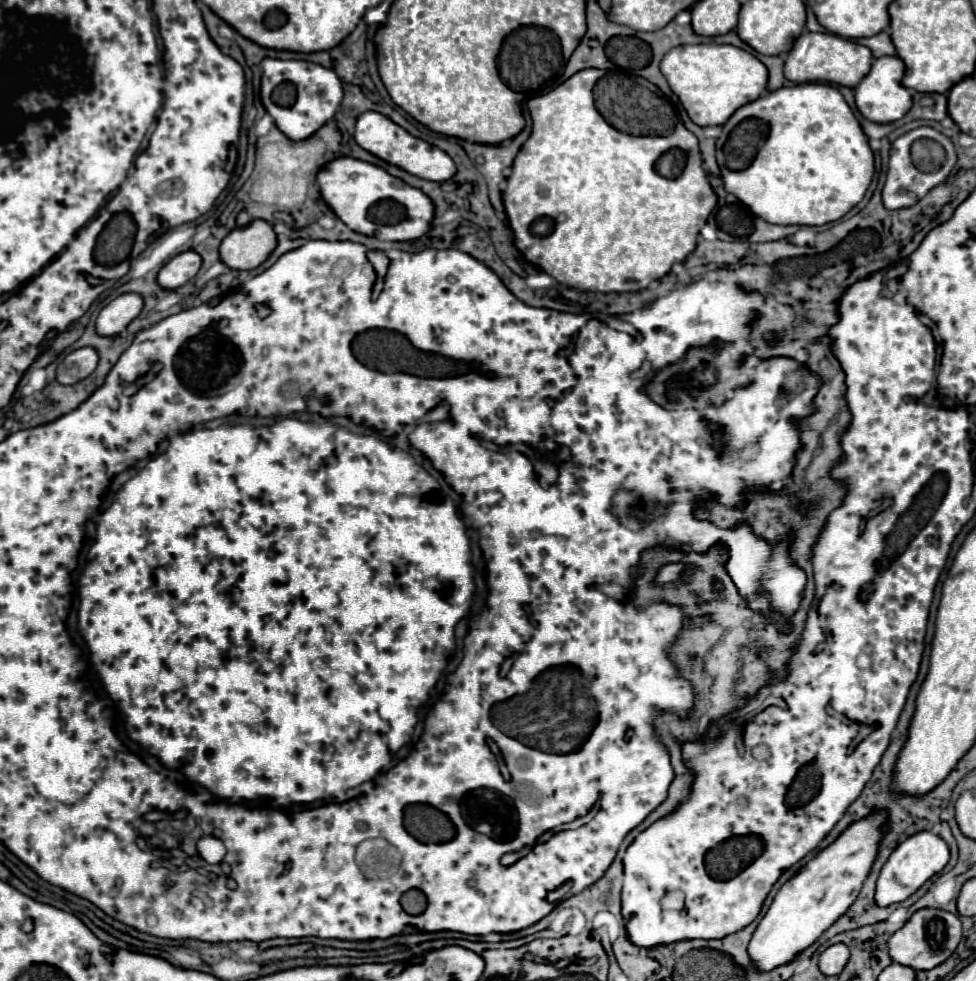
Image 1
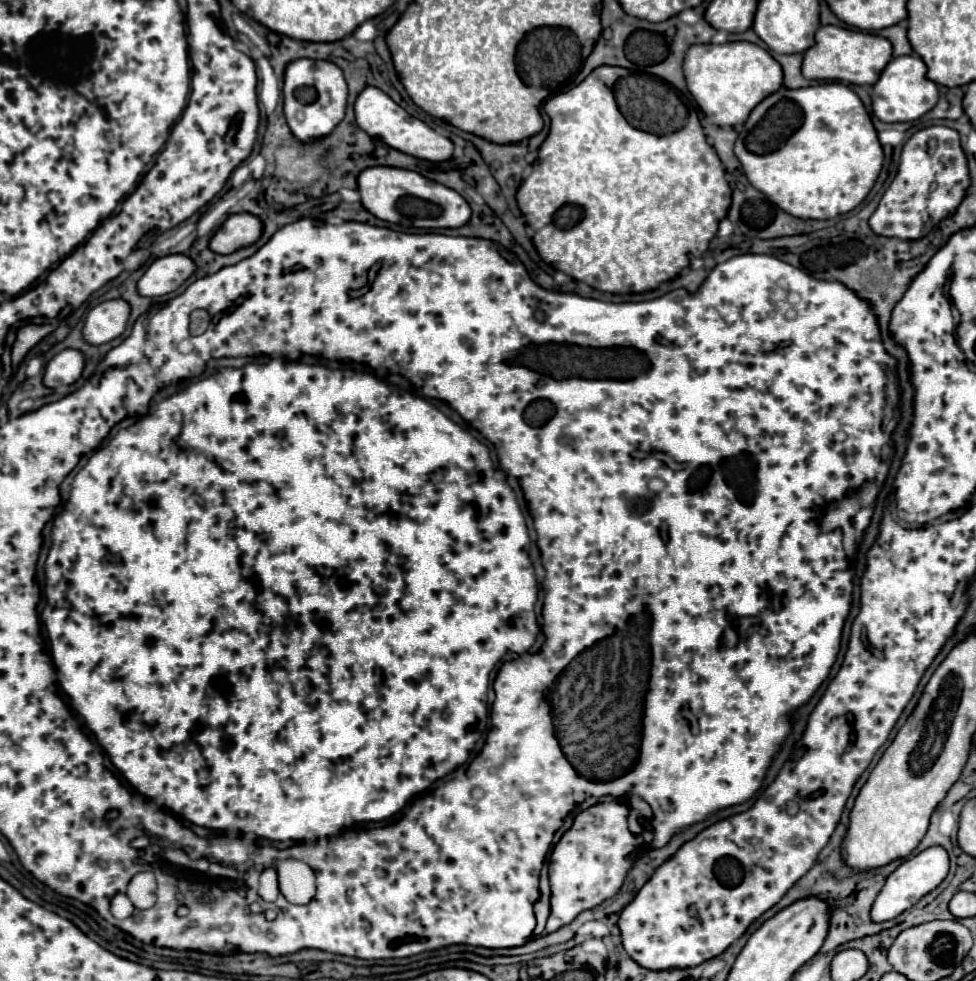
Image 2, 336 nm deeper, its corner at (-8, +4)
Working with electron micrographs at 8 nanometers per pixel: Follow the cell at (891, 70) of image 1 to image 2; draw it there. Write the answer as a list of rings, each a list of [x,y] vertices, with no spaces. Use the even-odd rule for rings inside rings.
[[[918,54],[898,56],[888,62],[872,86],[872,110],[882,122],[910,122],[924,116],[938,102],[938,86],[926,78],[926,66]]]

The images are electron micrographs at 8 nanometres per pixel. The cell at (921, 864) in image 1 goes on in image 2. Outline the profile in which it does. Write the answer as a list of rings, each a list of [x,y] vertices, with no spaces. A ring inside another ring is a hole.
[[[930,846],[926,850],[922,850],[920,854],[904,860],[888,878],[884,888],[880,890],[880,894],[874,900],[872,906],[872,920],[874,922],[884,922],[884,920],[892,920],[898,914],[902,914],[904,910],[908,910],[910,906],[914,906],[922,896],[926,896],[928,892],[932,892],[944,878],[948,876],[948,852],[942,846]]]

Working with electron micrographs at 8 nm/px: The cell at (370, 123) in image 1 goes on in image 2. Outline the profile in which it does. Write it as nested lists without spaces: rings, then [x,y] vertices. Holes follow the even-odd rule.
[[[368,86],[356,100],[354,104],[356,108],[356,124],[372,138],[380,138],[382,142],[386,142],[390,148],[400,150],[408,156],[420,158],[420,160],[428,160],[428,162],[446,162],[448,158],[452,158],[452,142],[442,136],[436,134],[430,126],[426,126],[424,122],[420,122],[418,118],[412,118],[404,108],[400,108],[388,94],[384,94],[380,88]]]

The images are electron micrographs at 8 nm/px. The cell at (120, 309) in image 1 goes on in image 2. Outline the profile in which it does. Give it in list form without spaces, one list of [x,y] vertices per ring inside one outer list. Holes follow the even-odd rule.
[[[122,298],[106,300],[90,310],[84,322],[84,338],[98,346],[118,338],[126,330],[130,318],[130,304]]]

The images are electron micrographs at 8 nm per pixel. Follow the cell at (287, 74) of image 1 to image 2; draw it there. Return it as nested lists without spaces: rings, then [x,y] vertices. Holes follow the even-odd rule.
[[[298,58],[286,66],[284,72],[284,116],[292,134],[300,142],[312,142],[328,136],[344,118],[348,86],[342,70],[328,60]]]

